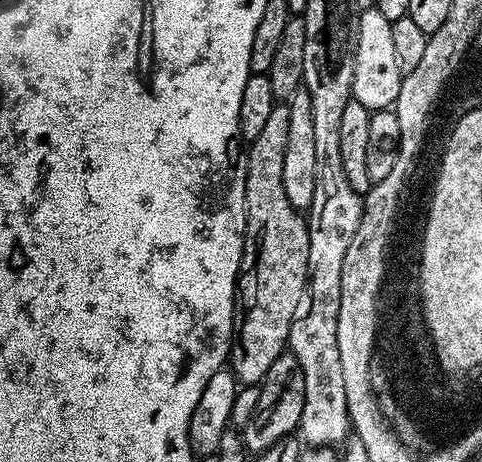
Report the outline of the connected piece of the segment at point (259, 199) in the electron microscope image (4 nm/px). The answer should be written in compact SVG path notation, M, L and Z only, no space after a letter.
M277 103L258 139L251 141L246 149L246 227L238 278L238 309L242 316L230 350L230 368L241 386L259 386L266 371L270 371L270 363L285 352L288 332L301 312L308 287L308 223L305 214L286 199L286 190L282 187L282 162L289 127L288 106Z

